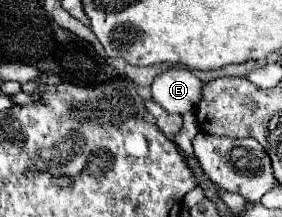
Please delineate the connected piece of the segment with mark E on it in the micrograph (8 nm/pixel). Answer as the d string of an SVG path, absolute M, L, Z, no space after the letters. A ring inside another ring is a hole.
M168 68L150 86L152 100L168 114L194 112L202 100L204 82L186 68Z

